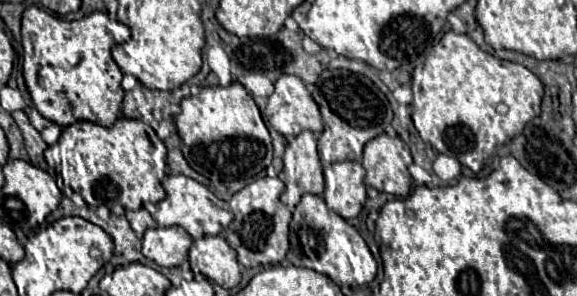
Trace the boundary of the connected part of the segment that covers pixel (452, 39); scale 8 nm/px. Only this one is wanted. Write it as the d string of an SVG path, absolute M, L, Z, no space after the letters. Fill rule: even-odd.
M448 31L438 45L434 45L424 65L412 73L412 93L411 117L422 141L430 143L442 155L456 157L464 167L478 173L500 143L520 135L526 123L540 115L544 87L524 65L496 59L494 55L482 51L468 35Z

